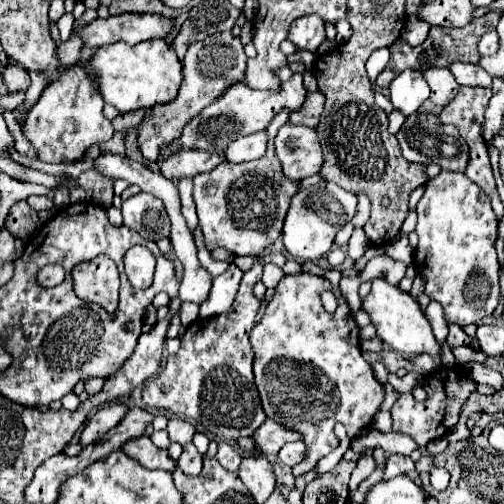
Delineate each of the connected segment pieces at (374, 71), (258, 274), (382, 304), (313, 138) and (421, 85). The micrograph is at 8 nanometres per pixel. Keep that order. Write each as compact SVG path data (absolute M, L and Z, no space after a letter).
M382 47L375 50L366 62L366 70L370 78L371 85L374 87L374 91L378 91L378 85L376 85L375 80L387 66L390 60L390 55L389 48Z
M254 263L242 277L238 295L228 313L196 319L182 335L182 347L170 355L166 367L150 377L142 389L146 407L172 411L180 417L200 423L208 433L222 439L248 437L266 421L260 407L260 397L252 375L252 347L248 335L254 327L260 301L254 295L254 285L262 279L264 263Z
M374 279L372 281L372 291L364 299L362 309L368 311L374 327L378 329L378 337L382 337L382 341L388 343L394 351L398 351L398 353L402 353L406 357L414 357L414 355L426 353L430 357L438 357L440 359L442 345L432 335L432 327L430 327L422 307L408 293L400 291L400 287L390 285L386 279Z
M286 123L278 129L274 147L286 179L300 181L304 177L316 175L322 167L324 159L316 129Z
M408 69L402 71L392 83L390 83L390 101L396 111L400 111L404 117L418 111L418 107L428 99L430 87L424 81L420 71Z

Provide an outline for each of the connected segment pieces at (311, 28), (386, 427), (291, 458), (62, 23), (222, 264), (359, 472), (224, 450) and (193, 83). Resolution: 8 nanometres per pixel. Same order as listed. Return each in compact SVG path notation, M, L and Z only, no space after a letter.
M304 15L296 19L296 23L292 23L290 27L288 39L296 45L296 49L314 53L320 47L320 43L326 39L324 19L320 19L318 15Z
M392 393L392 395L386 395L386 403L382 403L382 407L380 407L380 413L376 413L376 419L374 419L374 427L376 429L380 429L380 431L390 431L392 427L390 427L390 423L392 423L392 419L390 419L390 407L392 407L392 403L396 401L396 397L398 397L398 393Z
M294 441L294 443L286 443L280 451L278 451L278 459L290 467L294 467L296 463L300 463L300 459L304 457L306 449L304 449L304 443L300 441Z
M65 13L58 21L57 26L60 34L60 39L62 42L69 39L75 18L72 13Z
M196 229L196 247L198 247L198 259L200 259L202 267L210 273L210 277L212 277L212 279L216 279L218 275L222 275L222 273L230 267L230 263L228 263L228 261L214 261L214 259L210 257L208 249L206 249L206 247L204 247L204 243L202 243L200 229Z
M366 451L364 457L358 461L358 467L354 469L352 477L350 477L350 491L356 491L358 485L376 469L376 463L372 459L372 451Z
M220 443L220 445L218 445L218 455L216 455L216 459L218 459L220 465L222 465L224 469L228 469L228 471L238 471L238 469L240 469L240 463L242 463L240 453L238 453L232 445L228 445L228 443Z
M214 33L214 35L208 35L206 39L194 43L188 49L184 63L182 63L184 81L180 85L178 97L170 103L156 105L152 109L152 113L146 115L146 119L142 121L142 127L138 131L138 145L140 145L142 155L150 161L156 161L160 145L170 143L172 139L178 139L180 131L182 131L184 123L188 123L188 119L192 119L196 113L200 113L204 107L208 107L212 101L216 101L224 87L242 79L244 67L246 67L244 47L242 47L240 39L234 37L232 33L220 33L220 35Z

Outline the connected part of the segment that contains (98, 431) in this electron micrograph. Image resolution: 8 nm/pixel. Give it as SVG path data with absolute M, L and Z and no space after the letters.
M112 403L112 405L104 407L104 409L100 409L100 411L88 421L88 425L84 427L84 431L82 431L82 435L80 435L80 441L78 441L80 447L92 445L92 443L96 443L100 437L104 437L108 429L112 429L112 427L116 427L116 423L120 423L120 419L126 415L126 411L128 411L128 407L122 405L122 403Z

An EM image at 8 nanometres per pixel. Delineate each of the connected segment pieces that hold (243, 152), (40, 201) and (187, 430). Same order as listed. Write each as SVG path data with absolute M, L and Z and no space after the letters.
M256 133L256 135L246 135L240 137L236 141L232 141L226 149L226 159L232 163L246 163L246 161L254 161L260 159L266 151L266 133Z
M32 195L28 198L28 203L37 212L44 209L51 209L54 206L53 201L46 196Z
M172 417L170 423L168 423L168 433L170 433L170 441L178 441L180 445L186 445L188 441L192 441L192 435L194 435L194 425L190 425L188 421L184 419L178 419L178 417Z

